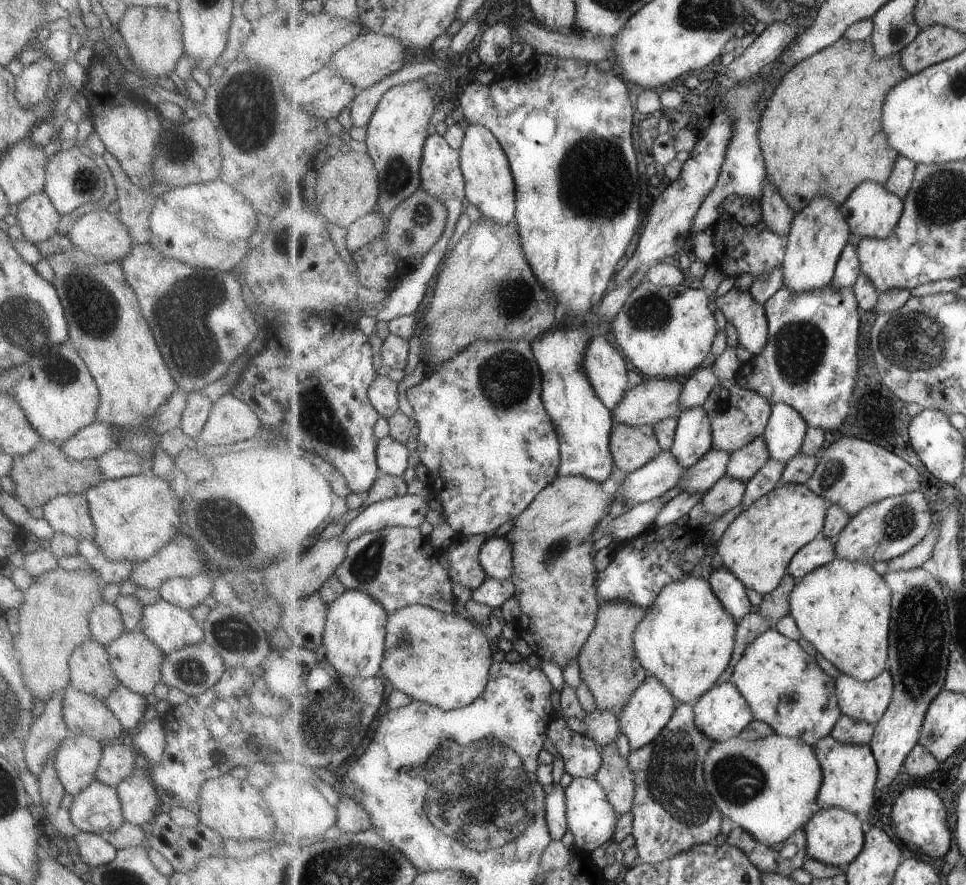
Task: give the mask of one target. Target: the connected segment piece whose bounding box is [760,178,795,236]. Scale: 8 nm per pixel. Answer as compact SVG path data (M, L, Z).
M767 179L760 198L764 221L775 231L788 236L795 211L786 203L771 179Z

